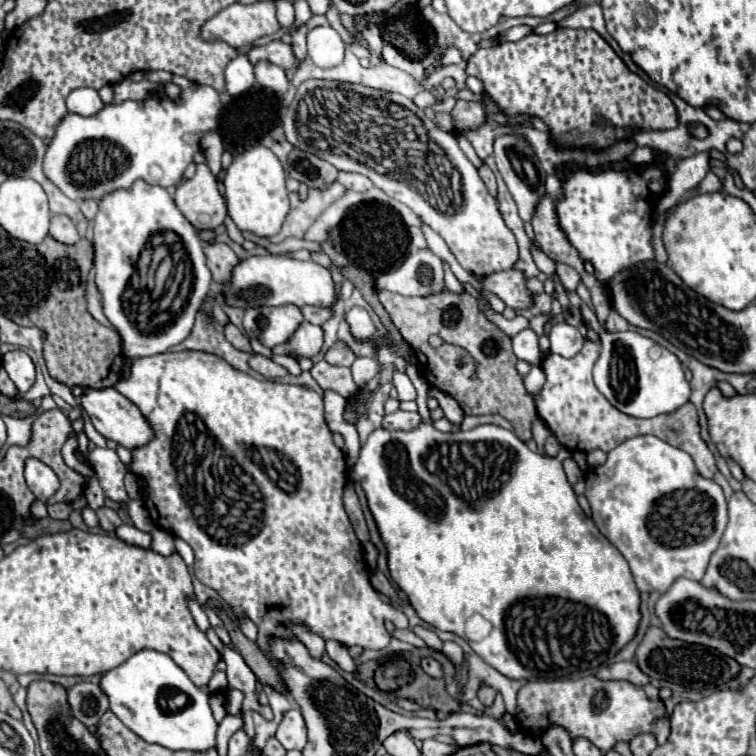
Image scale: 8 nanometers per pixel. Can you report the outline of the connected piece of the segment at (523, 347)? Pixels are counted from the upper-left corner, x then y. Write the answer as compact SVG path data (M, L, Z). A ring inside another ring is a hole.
M525 328L517 336L513 336L513 352L519 360L525 360L531 366L537 366L543 356L537 344L537 334L531 328Z

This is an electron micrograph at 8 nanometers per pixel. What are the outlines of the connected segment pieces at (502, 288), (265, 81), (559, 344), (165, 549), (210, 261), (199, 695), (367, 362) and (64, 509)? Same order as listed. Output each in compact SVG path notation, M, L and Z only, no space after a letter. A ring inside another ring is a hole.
M515 268L503 270L503 272L493 272L485 278L481 278L481 284L485 286L485 290L499 296L505 302L505 306L509 306L513 310L531 308L533 296L543 292L543 284L537 277L526 279Z
M261 60L261 64L255 64L255 80L277 94L283 94L291 82L285 76L283 68L277 68L277 64L269 64L269 60Z
M567 322L555 324L549 332L549 340L551 340L551 352L561 354L565 358L575 356L581 350L583 342L585 342L581 332L575 326L567 324Z
M155 528L155 530L151 532L151 536L153 536L151 548L153 548L155 552L163 554L163 556L169 554L169 548L175 548L175 546L173 546L173 536L171 536L169 532L165 532L163 528Z
M211 242L205 246L205 256L207 256L207 266L213 274L213 280L217 284L225 284L231 276L231 270L233 266L237 264L237 256L235 252L227 246L227 244L221 244L221 242Z
M139 650L121 666L105 672L99 686L109 698L111 712L145 742L171 750L207 750L215 746L217 722L209 708L209 690L197 688L167 654ZM177 692L187 694L187 704L179 710L169 710L165 702Z
M357 358L351 366L353 372L353 380L359 388L363 388L373 376L379 374L379 362L373 358Z
M53 504L53 506L47 506L49 510L49 516L51 518L57 518L57 520L65 520L71 512L71 504Z

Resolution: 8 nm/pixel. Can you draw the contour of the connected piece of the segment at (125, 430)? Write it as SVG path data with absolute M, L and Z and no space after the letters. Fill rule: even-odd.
M101 388L101 390L89 390L87 394L81 396L81 404L85 408L85 412L89 414L95 430L105 436L107 440L117 442L119 446L125 446L129 450L137 450L145 444L149 444L149 440L153 440L155 432L151 428L151 424L145 420L145 416L139 412L139 408L127 400L125 396L121 396L115 388Z

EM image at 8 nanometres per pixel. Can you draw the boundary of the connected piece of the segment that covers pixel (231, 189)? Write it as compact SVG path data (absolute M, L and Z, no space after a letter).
M253 146L243 154L235 156L233 164L225 172L223 184L229 216L241 232L251 232L261 238L271 238L279 234L289 210L289 198L283 166L269 148Z

